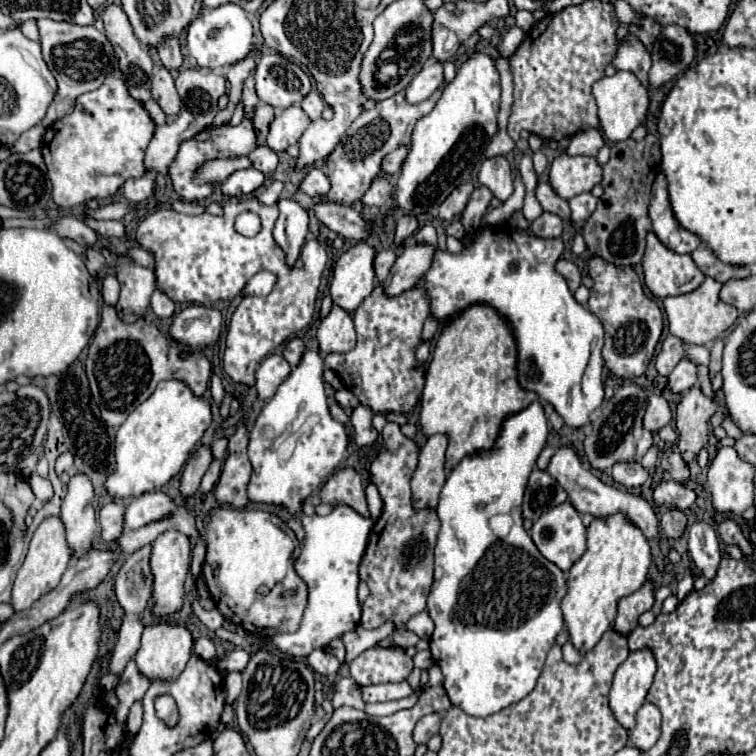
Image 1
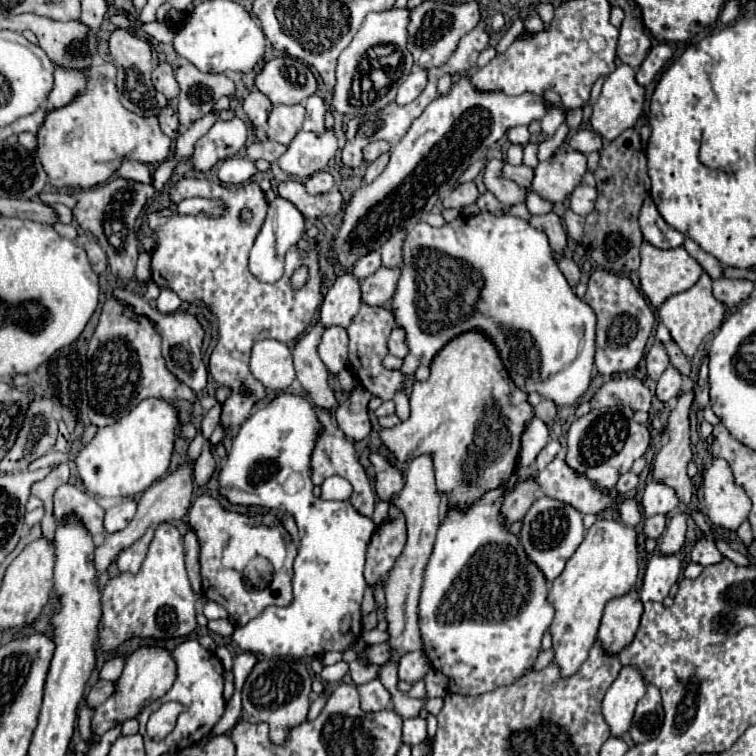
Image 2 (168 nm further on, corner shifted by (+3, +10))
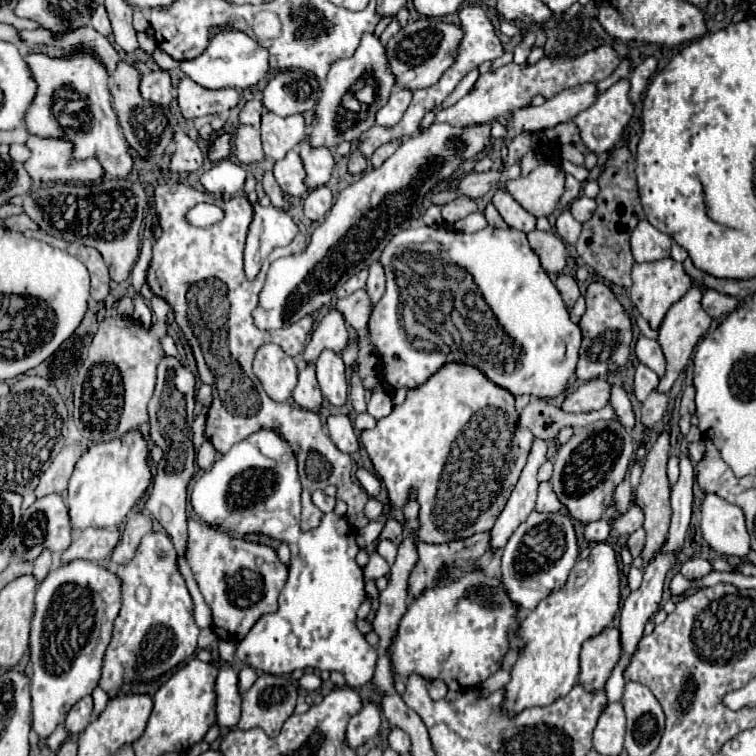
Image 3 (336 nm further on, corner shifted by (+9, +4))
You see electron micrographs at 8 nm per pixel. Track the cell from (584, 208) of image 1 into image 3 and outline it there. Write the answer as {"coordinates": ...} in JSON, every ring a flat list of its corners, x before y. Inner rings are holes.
{"coordinates":[[579,196,579,198,573,200,571,206,569,206,569,210,571,210,571,214,573,214,573,218,575,218,577,222,587,222,587,220,593,216,595,208,597,208,595,200,591,200,591,198,587,198,587,196]]}

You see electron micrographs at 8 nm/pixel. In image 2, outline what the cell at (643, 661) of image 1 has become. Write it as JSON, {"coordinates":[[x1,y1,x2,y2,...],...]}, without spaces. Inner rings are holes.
{"coordinates":[[623,666,603,698,603,716,611,728,611,736,623,736,629,730,635,706,645,692,647,682,645,676,641,676,641,670]]}

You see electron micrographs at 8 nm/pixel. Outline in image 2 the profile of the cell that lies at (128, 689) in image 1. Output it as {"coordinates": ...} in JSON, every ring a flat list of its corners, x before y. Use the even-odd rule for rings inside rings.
{"coordinates":[[99,680,99,682,91,688,91,692,89,692,89,696,87,696,87,704,93,706,93,708,97,708,97,706,103,704,109,696,113,696,113,688,115,688,115,682]]}

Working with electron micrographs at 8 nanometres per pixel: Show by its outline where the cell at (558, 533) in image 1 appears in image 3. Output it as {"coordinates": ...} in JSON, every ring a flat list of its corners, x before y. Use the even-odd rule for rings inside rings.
{"coordinates":[[533,510,505,544,499,578,507,596,519,610,533,610,547,594,565,586,577,556,579,550,573,520,567,514,539,514]]}

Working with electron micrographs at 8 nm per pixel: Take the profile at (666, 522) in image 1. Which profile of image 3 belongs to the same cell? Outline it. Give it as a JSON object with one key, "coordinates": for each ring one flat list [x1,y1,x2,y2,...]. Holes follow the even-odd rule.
{"coordinates":[[639,528,639,530,635,530,635,532,629,536,629,540,627,540,627,548,629,548,629,552,631,552,633,558,641,556,643,544,645,544,645,530]]}

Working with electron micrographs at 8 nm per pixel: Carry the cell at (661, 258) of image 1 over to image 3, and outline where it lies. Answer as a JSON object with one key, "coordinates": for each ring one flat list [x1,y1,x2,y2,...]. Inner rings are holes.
{"coordinates":[[665,258,659,262,649,264,635,264,633,266,633,286,629,290,629,298,637,306,639,314,649,322,653,330,659,330,667,310,691,288,691,278,685,274,683,264,675,262,673,258]]}

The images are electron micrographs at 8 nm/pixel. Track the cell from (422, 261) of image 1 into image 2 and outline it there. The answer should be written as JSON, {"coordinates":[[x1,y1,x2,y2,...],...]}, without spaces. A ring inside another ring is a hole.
{"coordinates":[[381,266,373,276,361,282,361,298,369,306,385,306,393,298,397,288,397,280,401,276,401,268,385,268]]}

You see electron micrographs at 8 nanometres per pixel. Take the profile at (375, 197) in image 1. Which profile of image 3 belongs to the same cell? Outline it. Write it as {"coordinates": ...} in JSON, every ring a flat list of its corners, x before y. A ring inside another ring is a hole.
{"coordinates":[[393,140,393,142,387,142,387,144,383,144,383,146,379,146,377,150,375,150,375,154,371,156,371,164,373,164,373,168,379,168,395,150,397,150,397,146,401,144,401,140]]}

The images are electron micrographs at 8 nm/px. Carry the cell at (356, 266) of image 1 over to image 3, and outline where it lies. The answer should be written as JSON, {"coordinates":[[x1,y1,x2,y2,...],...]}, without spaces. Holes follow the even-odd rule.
{"coordinates":[[329,312,313,330,311,340,303,352,305,364,315,364,323,350,341,354,349,342,349,328,339,312]]}

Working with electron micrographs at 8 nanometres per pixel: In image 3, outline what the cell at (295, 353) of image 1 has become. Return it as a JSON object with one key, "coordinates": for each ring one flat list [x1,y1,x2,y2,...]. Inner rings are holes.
{"coordinates":[[303,366,299,372,299,382,293,390,293,400,305,410,317,412,323,402,323,394,319,390,317,378,315,378,315,368,313,366]]}

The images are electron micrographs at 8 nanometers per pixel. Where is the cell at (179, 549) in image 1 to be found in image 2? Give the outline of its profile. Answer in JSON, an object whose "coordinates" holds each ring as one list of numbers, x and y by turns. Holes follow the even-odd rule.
{"coordinates":[[159,524,155,528,155,536,149,544,149,552,141,564,141,570,131,576,131,574,119,574,109,584,105,586,101,594,101,624,99,624,99,644,103,652,115,650,123,640,131,636,141,636,141,638,177,638,177,636,187,636,197,628,195,622,195,602,197,596,189,586,187,574,185,574,185,562,183,562,183,536,173,524]]}

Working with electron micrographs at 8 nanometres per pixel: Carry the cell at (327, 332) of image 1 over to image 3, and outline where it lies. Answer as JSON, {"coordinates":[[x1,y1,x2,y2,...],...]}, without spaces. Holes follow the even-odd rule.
{"coordinates":[[325,350,317,360,317,380,323,396,329,400,331,406,341,408,347,402,349,386,347,386,345,364,341,356]]}

